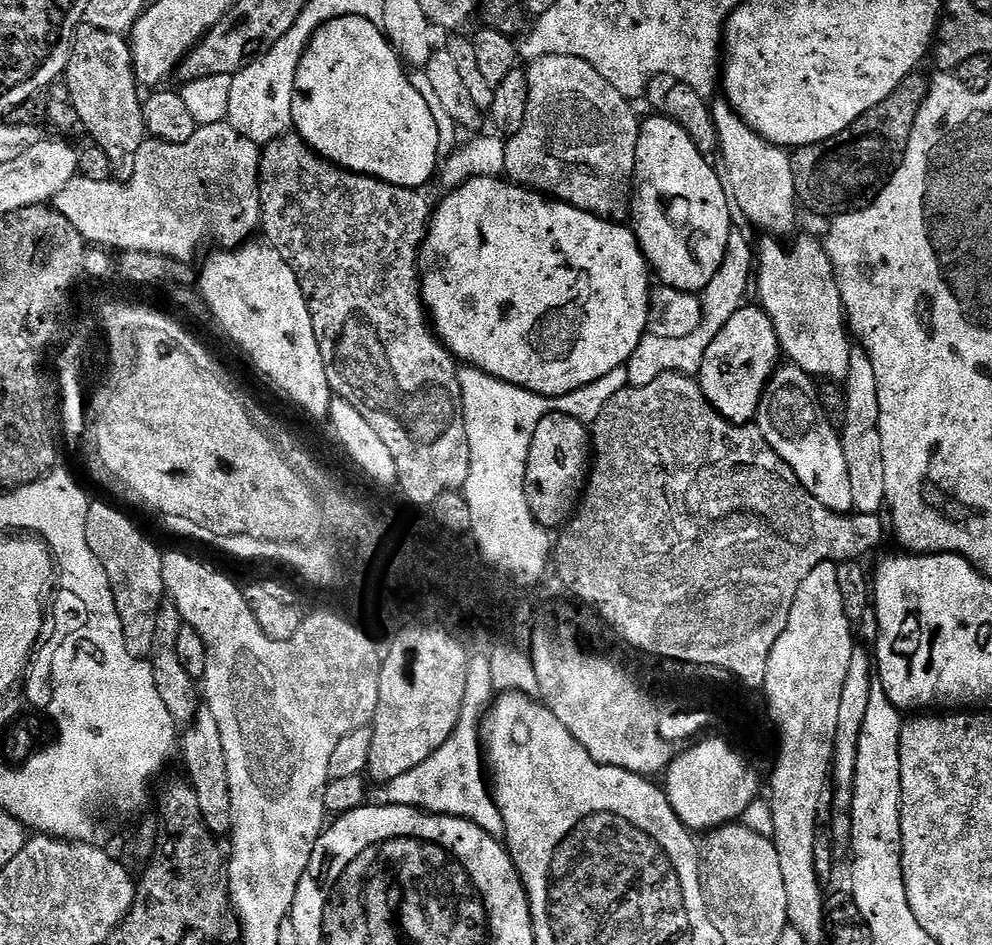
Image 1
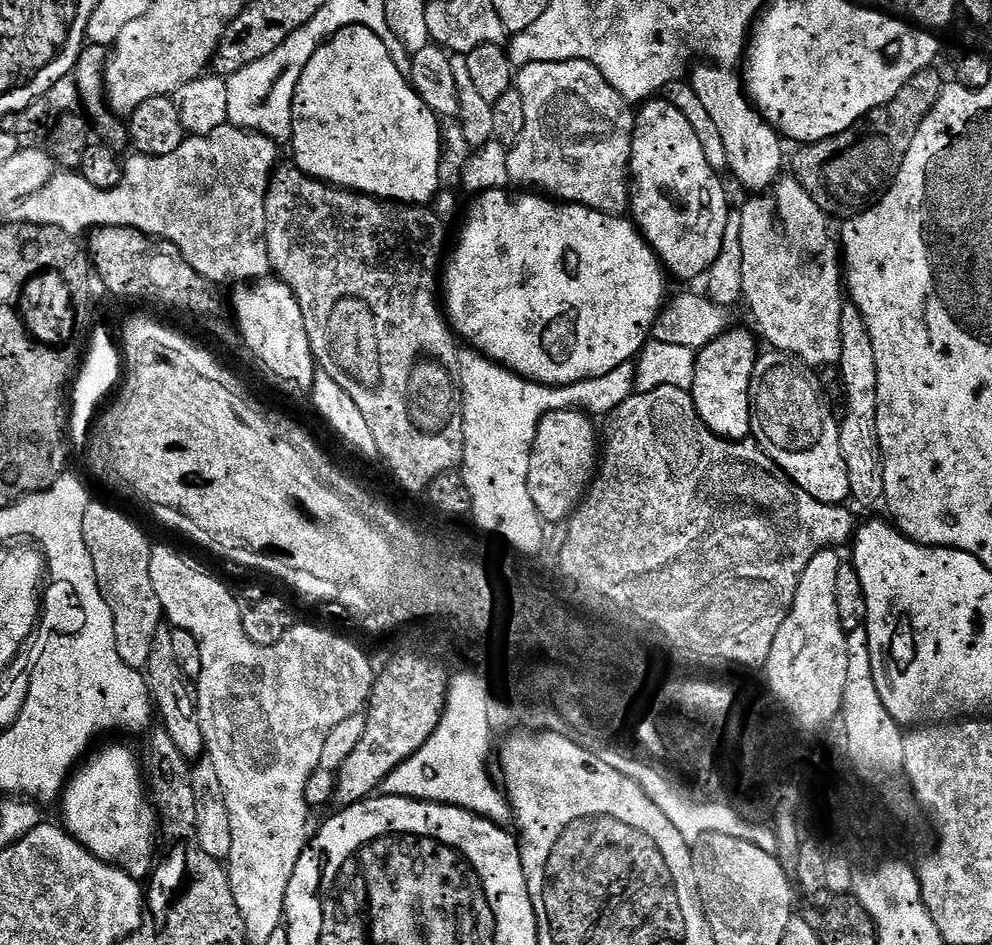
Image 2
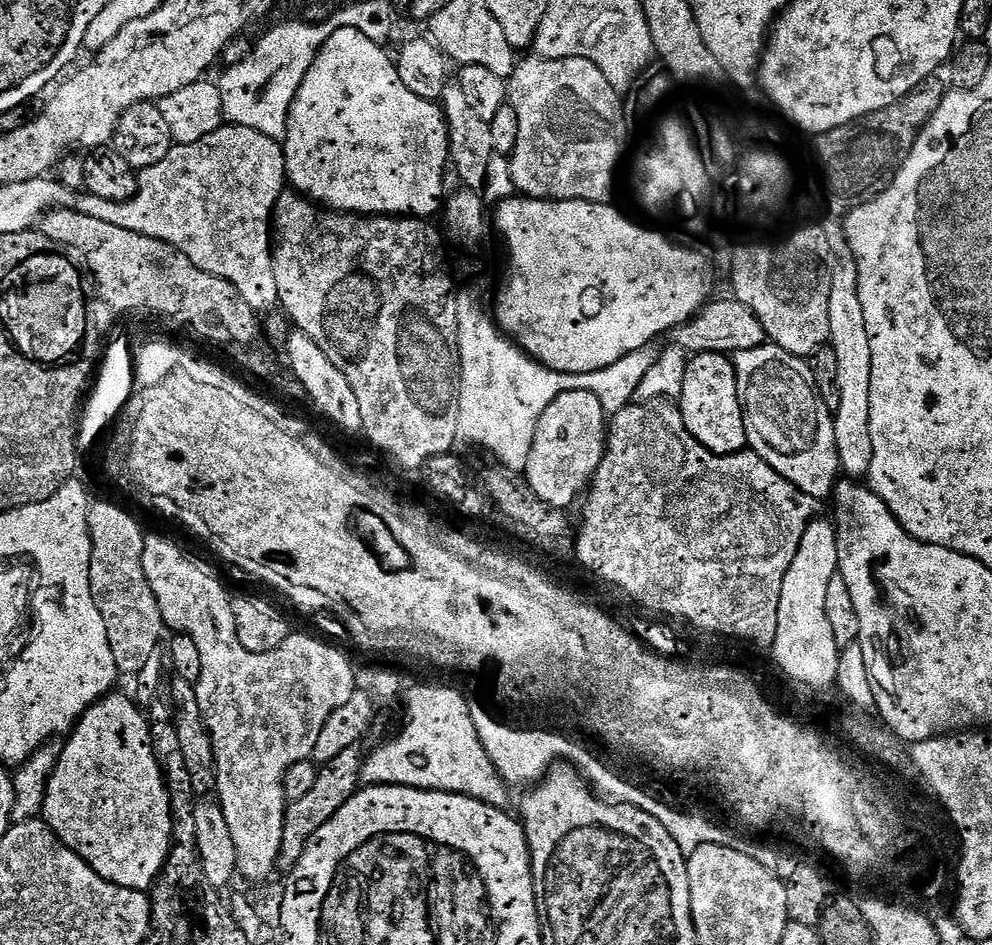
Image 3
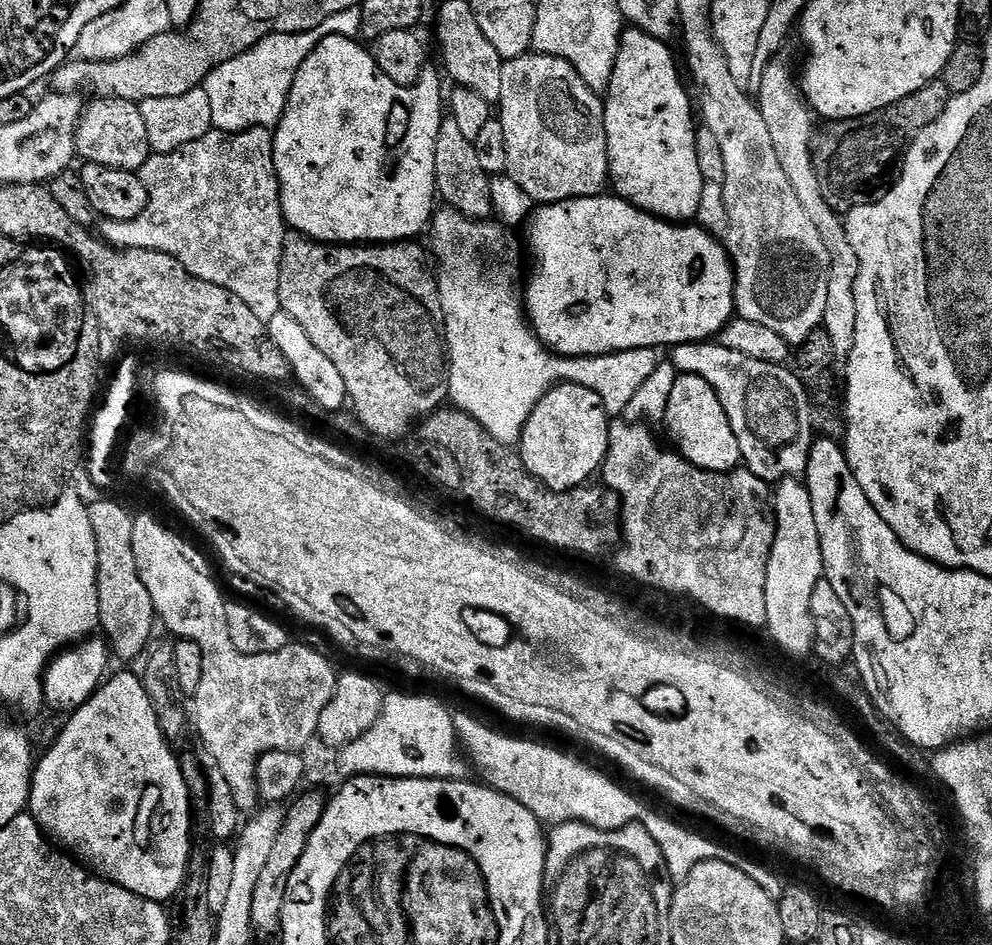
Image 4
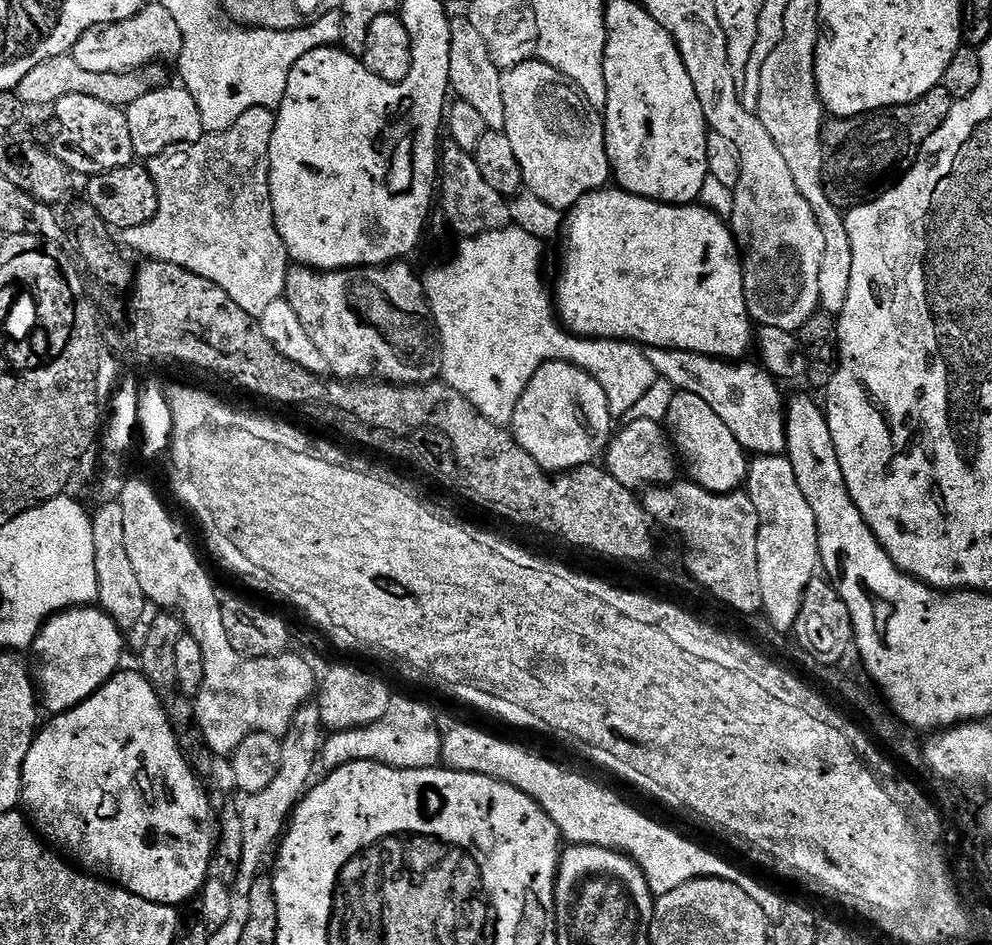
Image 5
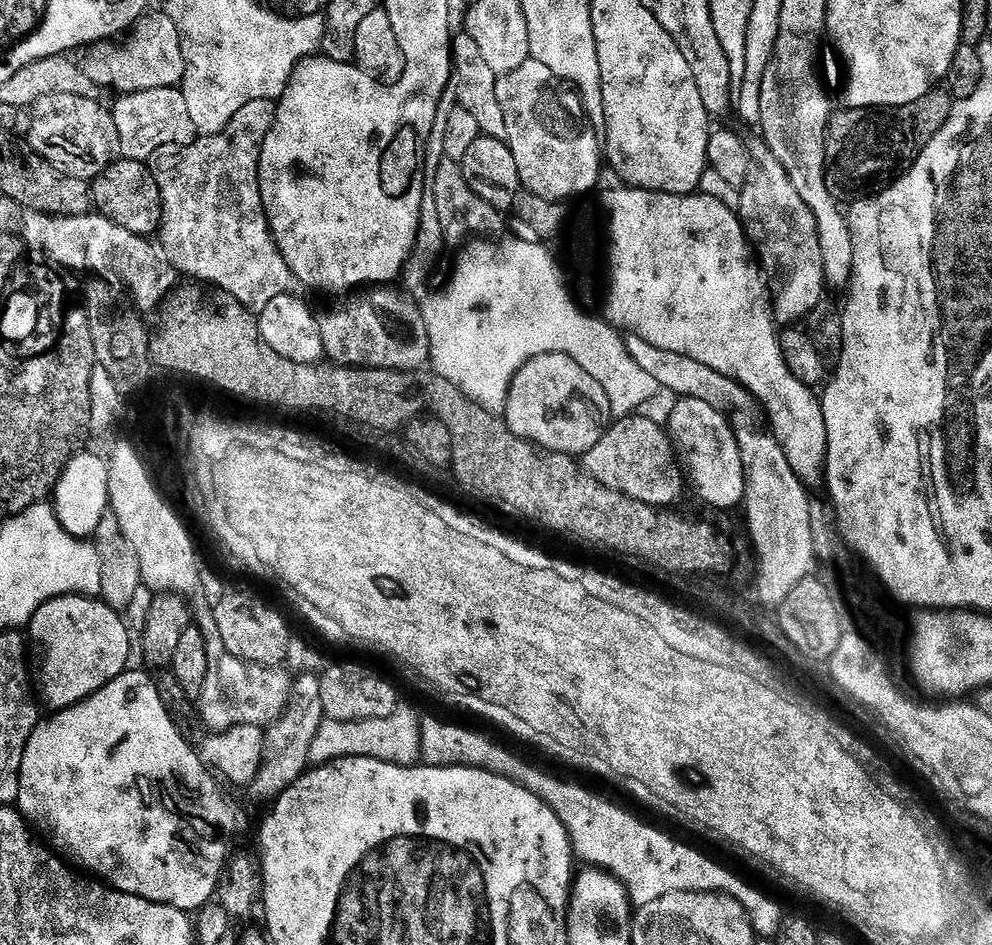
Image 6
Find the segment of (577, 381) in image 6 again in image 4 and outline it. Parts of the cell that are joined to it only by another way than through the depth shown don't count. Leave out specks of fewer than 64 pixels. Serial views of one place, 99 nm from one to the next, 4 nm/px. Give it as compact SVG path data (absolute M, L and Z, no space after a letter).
M558 384L551 388L534 406L520 436L520 461L534 478L541 480L555 492L587 485L592 475L601 471L608 453L608 425L610 417L602 398L594 390L577 384Z

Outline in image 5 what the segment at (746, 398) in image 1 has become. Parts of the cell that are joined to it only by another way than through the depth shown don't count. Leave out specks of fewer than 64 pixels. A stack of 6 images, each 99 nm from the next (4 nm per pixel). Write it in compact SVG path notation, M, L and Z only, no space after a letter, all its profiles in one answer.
M677 391L666 419L677 453L688 463L688 472L695 483L711 492L737 491L748 479L749 457L744 447L730 434L730 426L698 398L698 394Z

